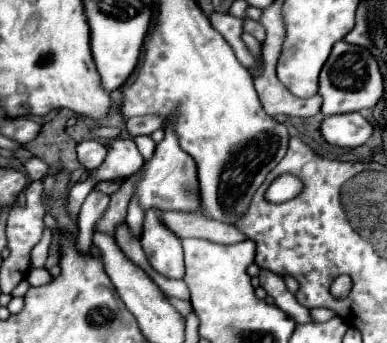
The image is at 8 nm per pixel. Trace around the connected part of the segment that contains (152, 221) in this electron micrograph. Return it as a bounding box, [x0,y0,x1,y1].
[142,211,184,279]

